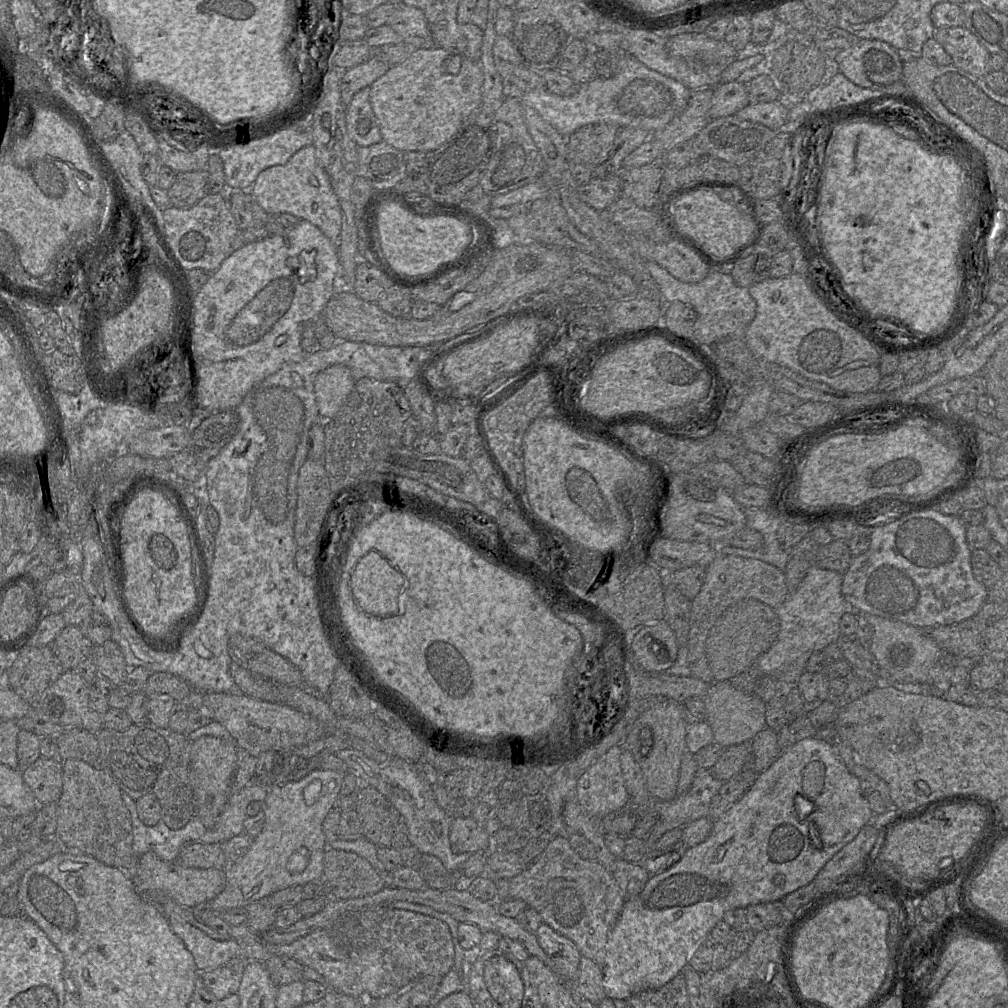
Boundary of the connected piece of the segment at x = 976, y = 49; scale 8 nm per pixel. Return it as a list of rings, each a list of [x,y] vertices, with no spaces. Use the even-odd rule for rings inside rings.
[[[966,27],[936,28],[934,38],[950,55],[952,64],[957,68],[979,78],[991,72],[991,54]]]

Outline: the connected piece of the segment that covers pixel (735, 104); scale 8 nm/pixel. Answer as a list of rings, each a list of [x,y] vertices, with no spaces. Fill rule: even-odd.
[[[737,81],[719,84],[714,88],[709,120],[735,115],[748,104],[746,84]]]

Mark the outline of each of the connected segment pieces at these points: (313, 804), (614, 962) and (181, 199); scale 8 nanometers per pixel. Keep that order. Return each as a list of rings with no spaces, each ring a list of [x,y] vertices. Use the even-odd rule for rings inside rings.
[[[318,768],[300,780],[269,787],[262,832],[240,860],[227,866],[225,888],[202,908],[223,913],[232,908],[245,908],[288,887],[321,882],[327,849],[323,821],[340,797],[344,775]]]
[[[806,738],[782,750],[776,761],[767,770],[758,775],[753,786],[717,820],[713,821],[711,832],[703,842],[686,849],[682,857],[674,865],[662,872],[651,875],[645,887],[637,896],[626,899],[615,925],[608,934],[605,946],[602,983],[606,997],[612,1000],[627,1000],[638,992],[661,988],[681,973],[694,952],[709,938],[709,933],[713,927],[723,920],[725,912],[736,908],[746,908],[751,904],[782,901],[789,893],[812,882],[824,865],[845,845],[851,842],[865,825],[870,824],[873,820],[874,814],[869,803],[861,794],[859,779],[847,769],[843,760],[836,753],[833,743],[817,738]],[[798,795],[803,796],[814,805],[813,812],[804,818],[800,818],[798,815],[795,803]]]
[[[202,171],[177,173],[175,181],[168,190],[171,205],[189,209],[209,194],[209,174]]]

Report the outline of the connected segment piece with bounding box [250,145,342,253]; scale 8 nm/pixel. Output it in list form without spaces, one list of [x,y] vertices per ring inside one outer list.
[[[307,145],[298,150],[286,164],[263,170],[250,187],[250,193],[268,215],[289,213],[318,227],[327,238],[337,244],[338,253],[338,239],[342,225],[341,208],[338,198],[333,191],[330,178],[320,165],[313,145]]]

